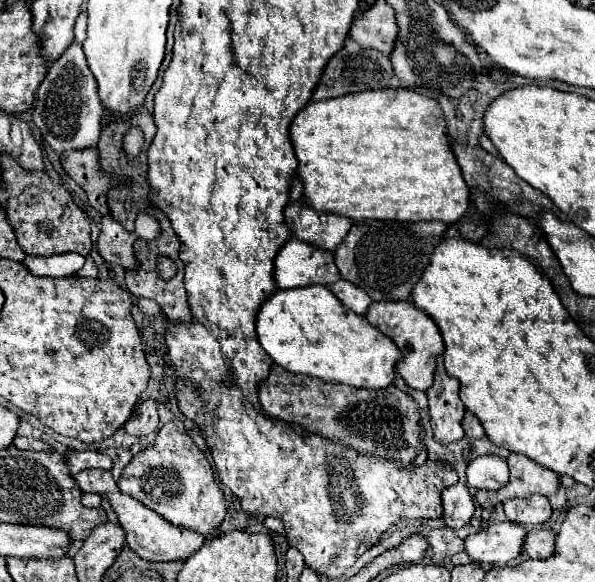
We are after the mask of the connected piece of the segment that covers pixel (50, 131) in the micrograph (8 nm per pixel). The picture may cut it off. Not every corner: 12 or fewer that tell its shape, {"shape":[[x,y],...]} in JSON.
{"shape":[[82,44],[52,62],[34,122],[56,150],[98,144],[104,106]]}

